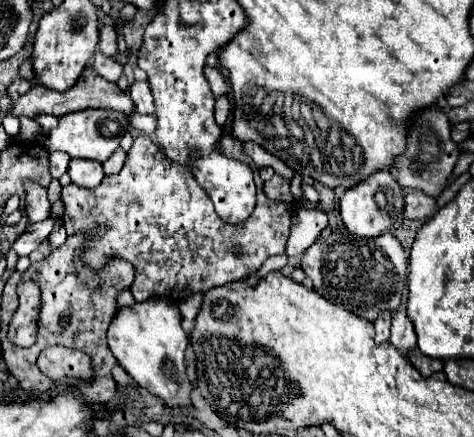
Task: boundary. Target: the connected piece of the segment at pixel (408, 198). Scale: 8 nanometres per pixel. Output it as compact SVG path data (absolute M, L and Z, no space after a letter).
M405 190L405 206L403 216L407 220L427 220L435 214L435 198L421 194L419 190Z

